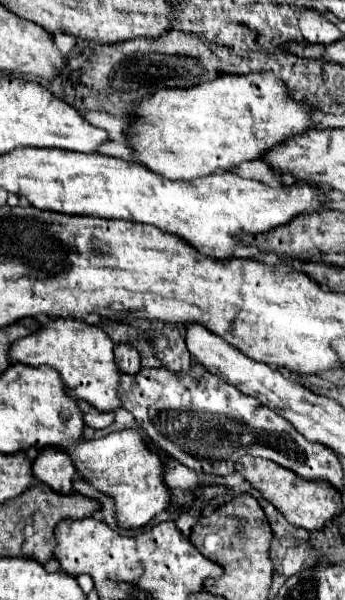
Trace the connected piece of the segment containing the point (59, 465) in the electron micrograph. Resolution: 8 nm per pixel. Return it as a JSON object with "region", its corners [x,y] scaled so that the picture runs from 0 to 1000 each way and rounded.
{"region":[[[130,745],[96,768],[96,792],[142,808],[159,822],[194,825],[212,812],[217,775],[206,775],[206,762],[194,762],[188,752],[171,752],[165,745]]]}

